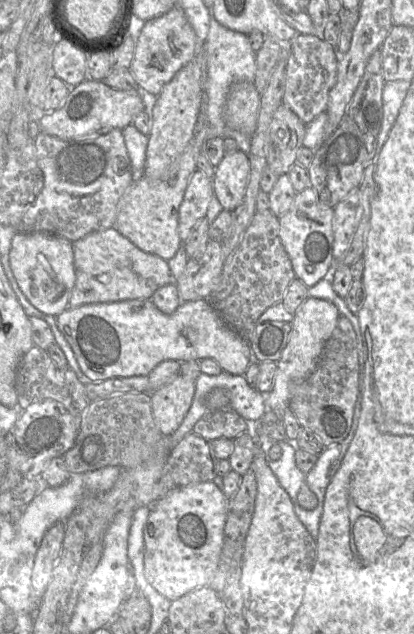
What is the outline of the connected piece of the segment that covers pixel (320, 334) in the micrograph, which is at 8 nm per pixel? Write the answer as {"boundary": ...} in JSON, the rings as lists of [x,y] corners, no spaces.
{"boundary":[[[308,297],[298,307],[293,316],[287,345],[277,362],[274,387],[270,393],[264,394],[268,409],[284,412],[290,408],[290,385],[295,381],[305,380],[315,370],[323,346],[336,328],[340,315],[339,310],[331,301],[319,298]]]}

